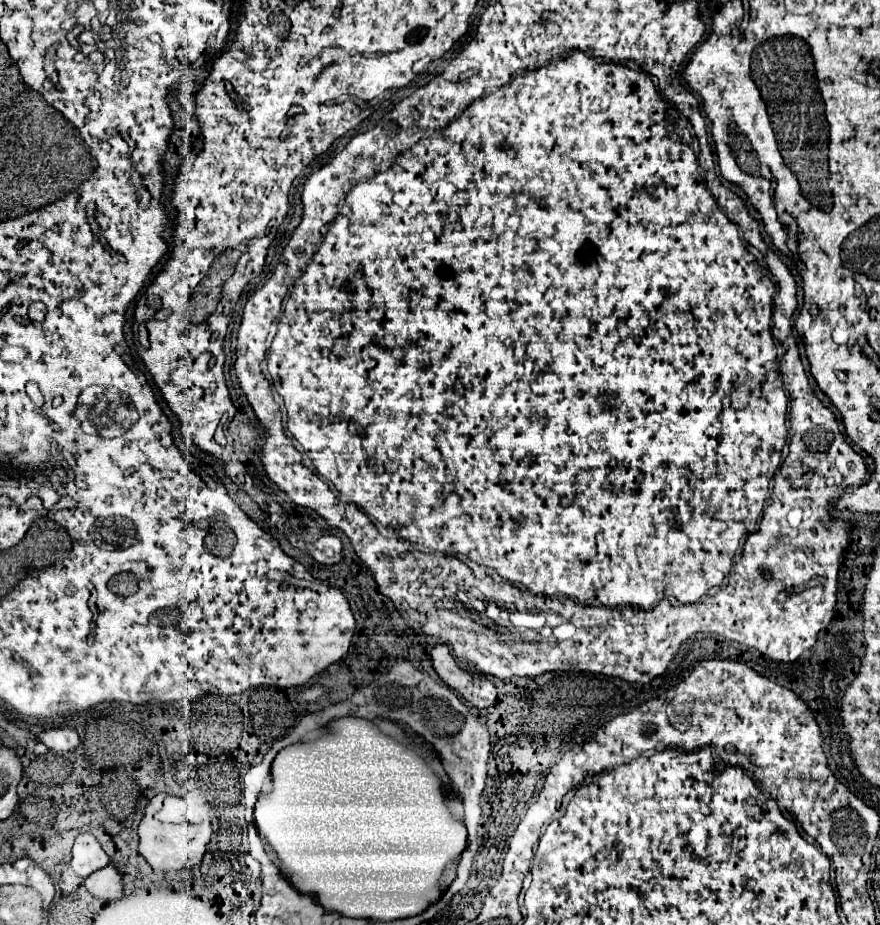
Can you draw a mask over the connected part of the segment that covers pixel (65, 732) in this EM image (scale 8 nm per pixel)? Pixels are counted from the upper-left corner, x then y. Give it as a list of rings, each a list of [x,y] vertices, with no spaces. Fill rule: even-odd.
[[[56,728],[56,730],[46,730],[46,732],[40,732],[38,734],[38,740],[42,744],[46,744],[52,752],[64,756],[68,752],[72,752],[78,744],[80,744],[80,738],[74,730],[70,728]]]

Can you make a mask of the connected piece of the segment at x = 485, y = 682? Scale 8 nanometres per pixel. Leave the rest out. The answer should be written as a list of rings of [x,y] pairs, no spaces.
[[[436,644],[430,652],[432,656],[432,664],[436,674],[454,690],[458,690],[470,704],[478,706],[478,708],[488,708],[496,702],[498,690],[494,686],[492,680],[488,680],[486,676],[476,676],[470,670],[462,670],[448,644]]]

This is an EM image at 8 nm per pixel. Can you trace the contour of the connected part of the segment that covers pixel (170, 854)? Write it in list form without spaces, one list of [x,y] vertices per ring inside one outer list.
[[[158,794],[152,798],[146,806],[146,814],[138,826],[140,836],[140,854],[146,858],[146,862],[160,872],[168,870],[182,870],[182,868],[196,868],[202,862],[202,856],[206,852],[206,846],[212,836],[212,828],[208,826],[206,832],[202,832],[202,822],[184,822],[184,824],[166,824],[154,818],[154,814],[162,806],[164,794]]]

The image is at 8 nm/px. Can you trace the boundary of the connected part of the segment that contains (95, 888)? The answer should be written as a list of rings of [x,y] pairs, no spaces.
[[[106,866],[104,870],[98,870],[96,874],[88,876],[84,880],[84,886],[94,898],[100,898],[106,902],[118,900],[122,896],[122,878],[114,866]]]

